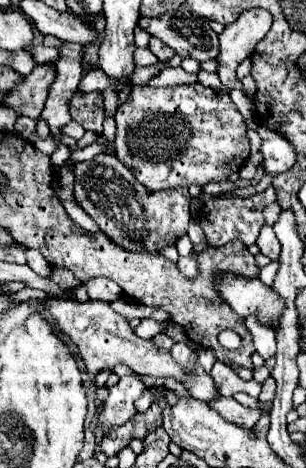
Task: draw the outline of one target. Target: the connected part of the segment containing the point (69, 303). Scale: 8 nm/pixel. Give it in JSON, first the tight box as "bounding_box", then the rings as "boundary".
{"bounding_box":[43,297,219,401],"boundary":[[[51,297],[51,299],[43,301],[43,307],[53,315],[57,327],[79,347],[79,355],[81,355],[87,375],[91,379],[95,379],[97,373],[105,367],[127,365],[127,367],[133,367],[137,373],[145,373],[145,375],[153,375],[153,377],[175,377],[175,379],[183,381],[183,385],[189,389],[189,393],[199,401],[211,401],[211,399],[219,397],[215,381],[211,379],[211,375],[207,375],[203,371],[203,367],[199,367],[193,375],[185,375],[183,369],[173,361],[169,351],[157,349],[153,341],[139,339],[131,331],[127,319],[121,317],[119,313],[115,313],[109,303],[103,303],[103,301],[79,303],[77,299]]]}

